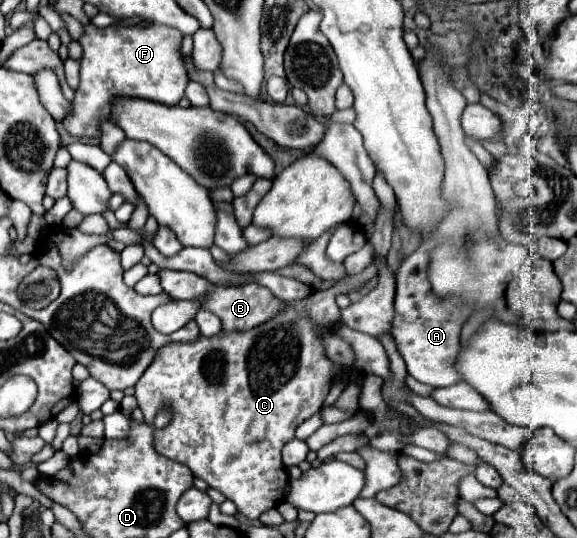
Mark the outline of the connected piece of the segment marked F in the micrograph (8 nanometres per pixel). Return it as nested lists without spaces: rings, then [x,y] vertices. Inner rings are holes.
[[[84,26],[80,44],[84,48],[80,66],[80,86],[72,110],[62,120],[66,132],[76,138],[100,138],[100,122],[112,122],[112,98],[148,98],[176,106],[187,85],[187,72],[181,57],[182,34],[168,26]]]

